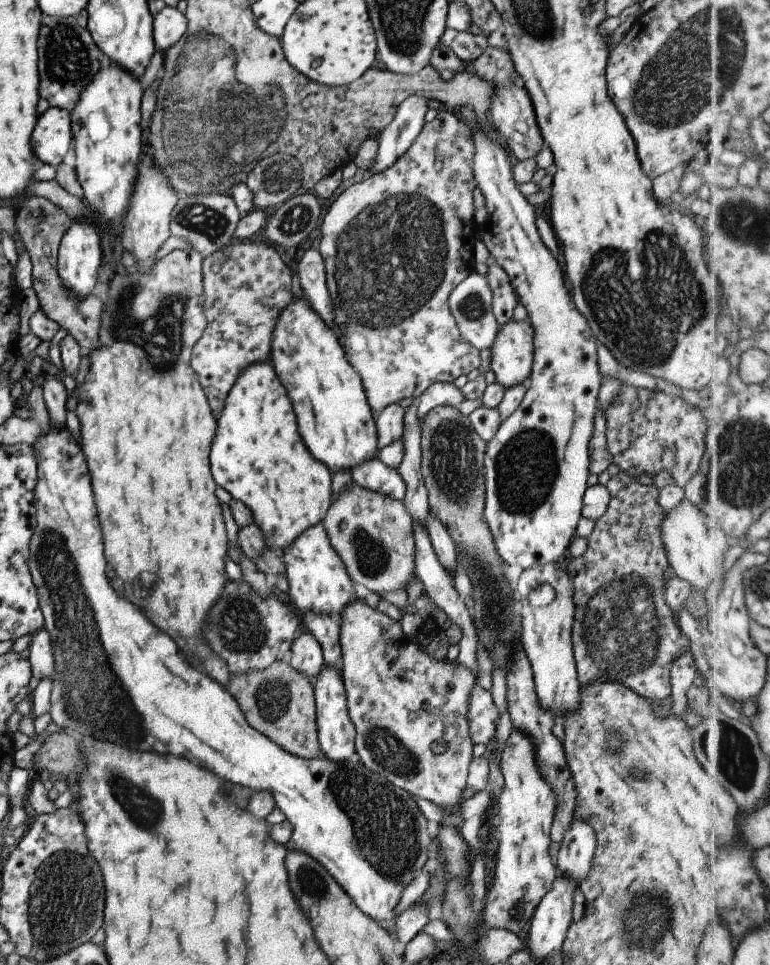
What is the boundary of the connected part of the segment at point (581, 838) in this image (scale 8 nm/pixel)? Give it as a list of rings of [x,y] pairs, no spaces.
[[[573,817],[570,828],[564,832],[560,842],[557,872],[574,882],[582,882],[592,868],[596,846],[597,834],[590,822]]]

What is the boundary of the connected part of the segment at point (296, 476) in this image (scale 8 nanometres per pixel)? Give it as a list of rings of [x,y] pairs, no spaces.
[[[270,362],[255,363],[247,367],[237,379],[232,391],[227,394],[224,408],[217,420],[217,428],[212,440],[210,468],[218,486],[226,488],[231,496],[250,508],[254,523],[264,534],[268,549],[282,552],[304,530],[321,523],[332,504],[332,472],[320,460],[314,460],[306,450],[296,424],[296,414],[292,401],[278,379]]]

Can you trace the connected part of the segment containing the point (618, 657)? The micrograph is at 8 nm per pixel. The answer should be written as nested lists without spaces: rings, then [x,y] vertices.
[[[619,471],[616,476],[612,476],[607,483],[607,488],[612,496],[606,512],[595,521],[595,527],[587,538],[588,547],[587,550],[579,557],[570,559],[570,563],[567,566],[568,576],[572,580],[572,586],[574,586],[574,626],[572,626],[572,642],[573,642],[573,655],[576,660],[577,679],[581,683],[581,686],[588,686],[592,682],[620,682],[620,684],[626,685],[632,689],[642,699],[646,699],[650,702],[662,701],[668,698],[671,694],[670,689],[670,670],[673,663],[683,656],[688,650],[690,650],[691,643],[689,639],[682,633],[682,630],[678,627],[674,620],[674,613],[670,610],[666,603],[666,597],[664,595],[667,581],[673,574],[670,567],[667,553],[664,544],[661,540],[661,525],[666,519],[668,513],[666,513],[657,502],[659,492],[654,484],[645,486],[644,482],[640,482],[637,478],[628,476],[624,472]]]

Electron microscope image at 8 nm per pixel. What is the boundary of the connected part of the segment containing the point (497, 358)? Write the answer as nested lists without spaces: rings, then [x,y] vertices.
[[[512,320],[496,334],[491,371],[505,390],[527,384],[534,363],[534,336],[528,320]]]

